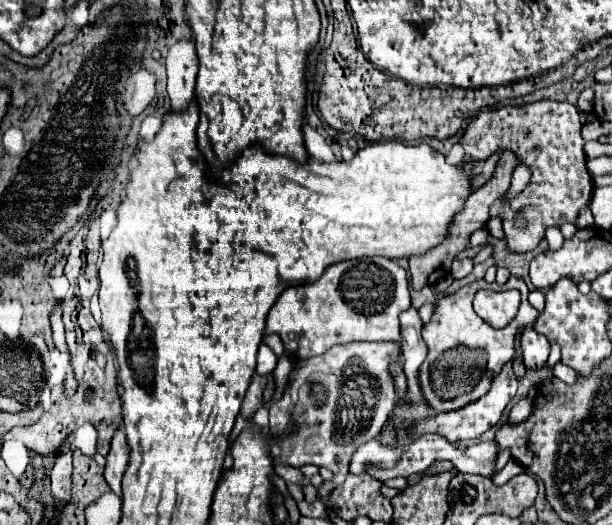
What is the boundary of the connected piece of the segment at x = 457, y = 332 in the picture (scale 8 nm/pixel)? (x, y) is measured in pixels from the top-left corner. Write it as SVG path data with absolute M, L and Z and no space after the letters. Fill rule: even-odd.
M511 277L503 287L489 285L483 279L465 285L453 295L445 295L435 303L435 311L431 321L423 327L423 339L429 347L429 355L419 369L421 389L425 391L425 399L435 413L455 411L473 399L479 399L489 391L489 379L501 371L501 367L513 359L513 337L519 327L535 323L539 311L527 301L529 289L523 279ZM479 289L519 289L521 291L521 307L517 317L503 329L493 329L473 311L473 295ZM459 347L467 349L481 349L483 353L459 353Z

